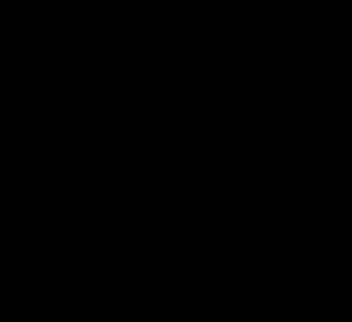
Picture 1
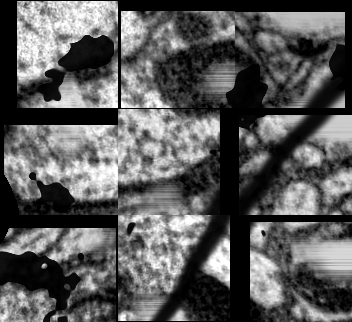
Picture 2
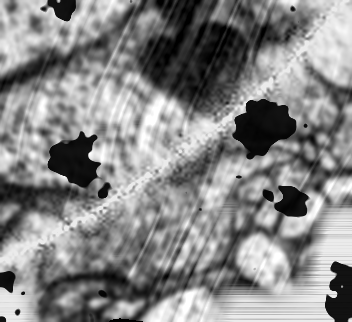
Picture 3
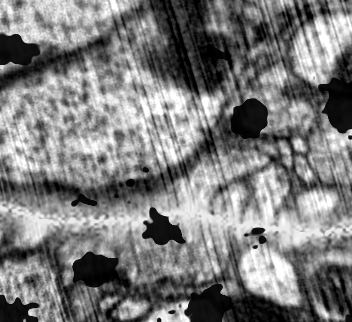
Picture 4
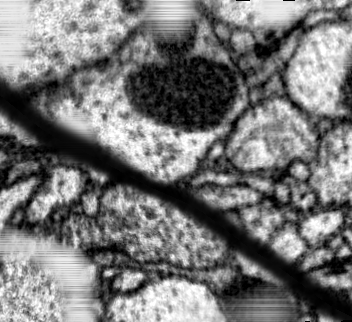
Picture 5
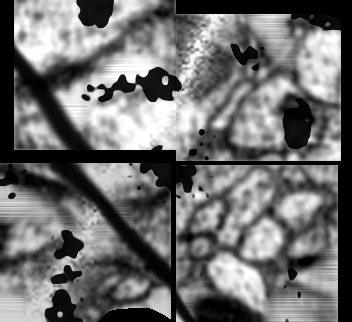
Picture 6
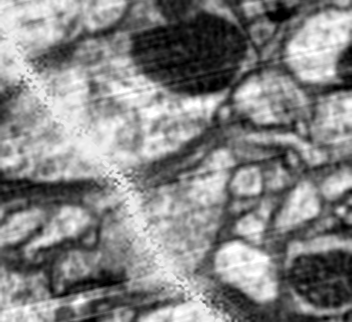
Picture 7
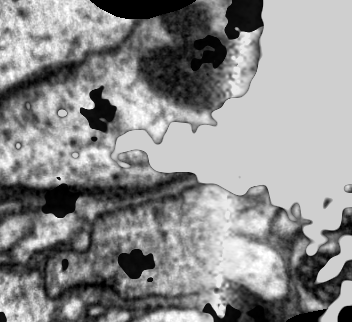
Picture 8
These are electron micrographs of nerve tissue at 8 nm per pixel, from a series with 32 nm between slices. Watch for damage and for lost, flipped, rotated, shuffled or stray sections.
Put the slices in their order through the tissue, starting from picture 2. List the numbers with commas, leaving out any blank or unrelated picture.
2, 7, 8, 5, 3, 4, 6

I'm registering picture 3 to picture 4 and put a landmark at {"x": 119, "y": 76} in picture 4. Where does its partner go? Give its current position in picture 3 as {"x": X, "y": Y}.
{"x": 118, "y": 78}

